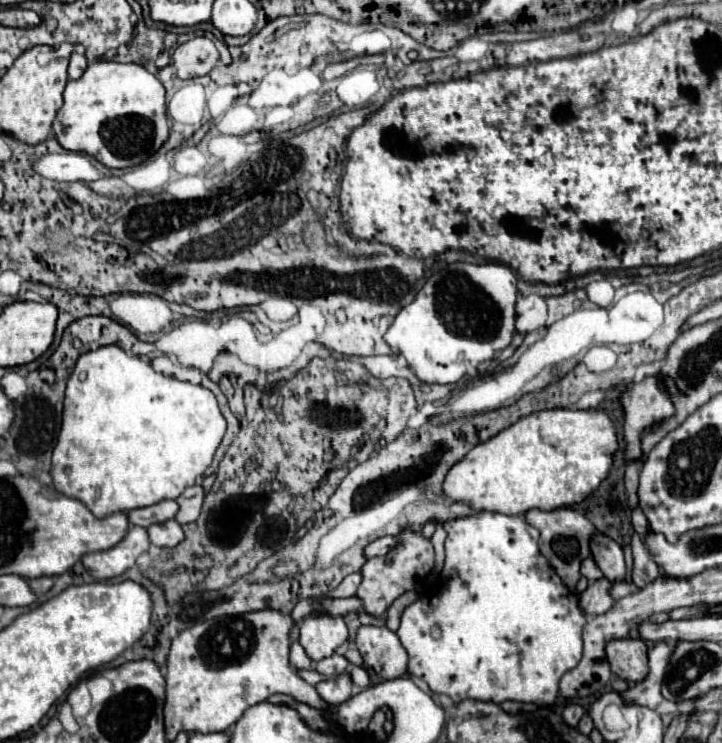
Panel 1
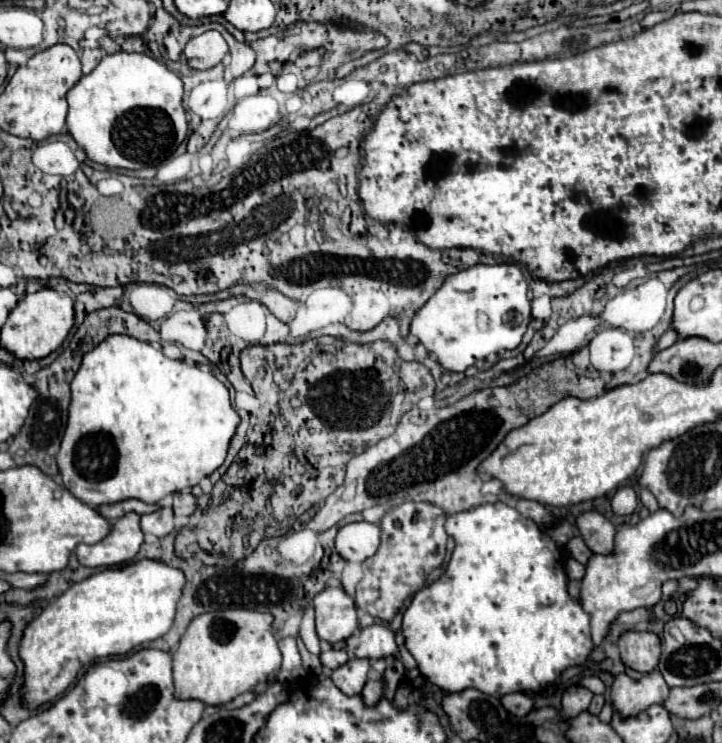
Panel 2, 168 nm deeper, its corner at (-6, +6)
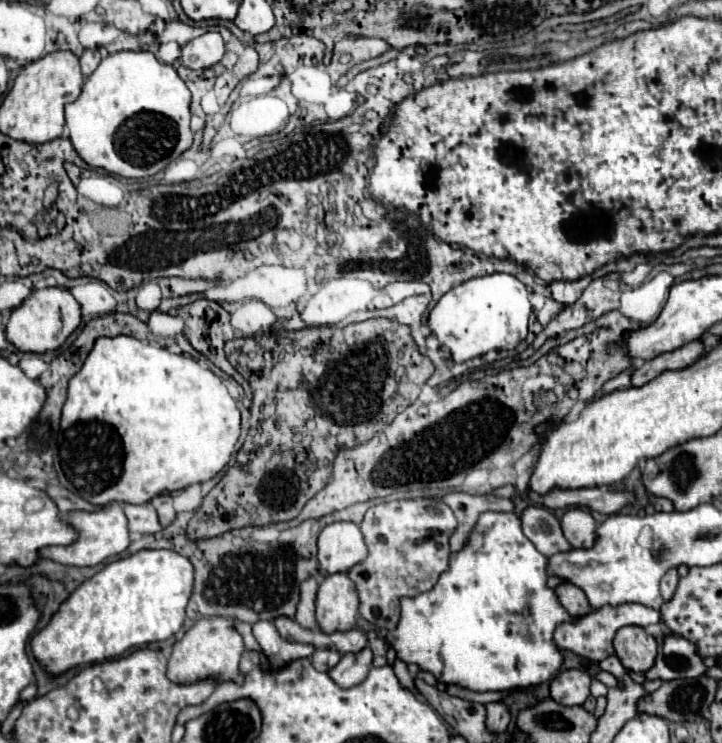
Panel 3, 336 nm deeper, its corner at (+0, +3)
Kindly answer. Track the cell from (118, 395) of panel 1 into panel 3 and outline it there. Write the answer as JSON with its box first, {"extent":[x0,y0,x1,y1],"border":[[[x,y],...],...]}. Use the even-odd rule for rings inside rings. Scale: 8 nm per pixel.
{"extent":[54,334,240,506],"border":[[[124,334],[114,336],[114,338],[104,336],[104,338],[98,338],[98,342],[94,344],[92,352],[88,354],[84,366],[70,380],[68,398],[66,398],[66,404],[62,409],[60,436],[62,436],[62,440],[60,440],[58,456],[54,460],[54,468],[58,472],[60,484],[66,490],[70,490],[72,494],[78,494],[80,498],[84,498],[86,502],[90,502],[94,506],[104,506],[108,502],[146,504],[146,502],[150,502],[150,498],[154,498],[158,494],[168,494],[168,492],[174,492],[174,490],[188,488],[190,484],[206,482],[206,480],[214,478],[228,464],[228,460],[234,452],[234,446],[238,442],[240,410],[238,410],[236,400],[228,394],[222,380],[212,370],[200,366],[200,362],[194,360],[190,354],[172,354],[164,346],[158,346],[158,344],[152,344],[152,342],[142,342],[142,340],[136,340],[132,336],[124,336]]]}

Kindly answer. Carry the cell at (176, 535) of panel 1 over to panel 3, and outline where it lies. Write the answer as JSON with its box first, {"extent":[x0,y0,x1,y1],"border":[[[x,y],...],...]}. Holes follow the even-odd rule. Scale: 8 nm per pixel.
{"extent":[124,504,162,534],"border":[[[124,504],[124,514],[128,518],[128,530],[138,534],[154,534],[160,532],[162,526],[158,526],[158,514],[154,514],[154,508],[150,504]]]}

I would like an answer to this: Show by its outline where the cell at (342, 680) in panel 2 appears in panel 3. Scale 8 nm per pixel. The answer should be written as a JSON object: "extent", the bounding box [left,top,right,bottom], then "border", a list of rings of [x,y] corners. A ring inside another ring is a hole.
{"extent":[328,646,372,688],"border":[[[366,646],[358,654],[344,654],[328,674],[338,686],[352,688],[366,678],[370,666],[372,666],[372,650]]]}

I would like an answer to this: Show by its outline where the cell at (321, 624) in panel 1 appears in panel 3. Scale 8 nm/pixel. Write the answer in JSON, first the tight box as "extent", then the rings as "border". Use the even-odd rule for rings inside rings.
{"extent":[316,572,358,634],"border":[[[346,572],[324,576],[316,598],[316,620],[328,634],[334,630],[350,630],[358,616],[356,584]]]}

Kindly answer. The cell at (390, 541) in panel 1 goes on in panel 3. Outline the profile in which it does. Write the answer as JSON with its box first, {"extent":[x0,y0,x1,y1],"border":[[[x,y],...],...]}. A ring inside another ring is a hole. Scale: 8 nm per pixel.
{"extent":[318,522,366,574],"border":[[[332,522],[318,536],[318,564],[322,574],[348,572],[366,558],[362,532],[352,522]]]}

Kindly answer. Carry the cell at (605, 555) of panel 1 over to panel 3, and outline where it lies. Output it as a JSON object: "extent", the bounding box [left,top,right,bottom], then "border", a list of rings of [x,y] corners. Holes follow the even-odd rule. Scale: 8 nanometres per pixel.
{"extent":[562,508,596,548],"border":[[[572,508],[562,516],[562,532],[572,548],[590,548],[596,540],[596,520],[580,508]]]}

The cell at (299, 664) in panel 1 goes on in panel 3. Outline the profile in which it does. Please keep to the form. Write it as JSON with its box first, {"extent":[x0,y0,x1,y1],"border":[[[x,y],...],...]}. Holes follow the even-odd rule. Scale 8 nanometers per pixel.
{"extent":[296,578,318,630],"border":[[[308,578],[302,582],[296,618],[298,618],[298,622],[302,622],[302,626],[310,626],[310,630],[318,628],[318,622],[314,616],[316,614],[316,592],[318,592],[316,578]]]}

